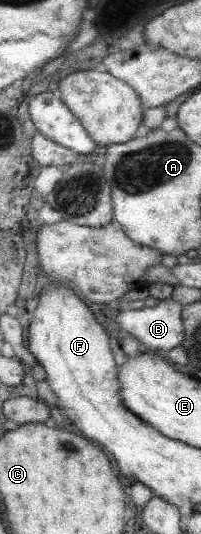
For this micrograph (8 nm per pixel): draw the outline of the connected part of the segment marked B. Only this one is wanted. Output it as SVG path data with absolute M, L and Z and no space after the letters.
M173 298L163 299L153 307L124 307L116 320L119 328L132 334L141 344L141 351L167 354L185 338L182 310L184 304Z

